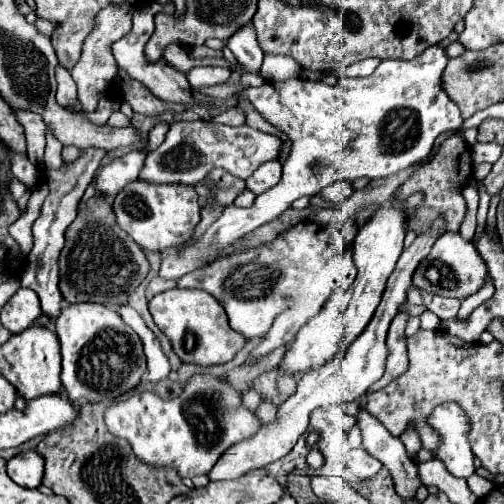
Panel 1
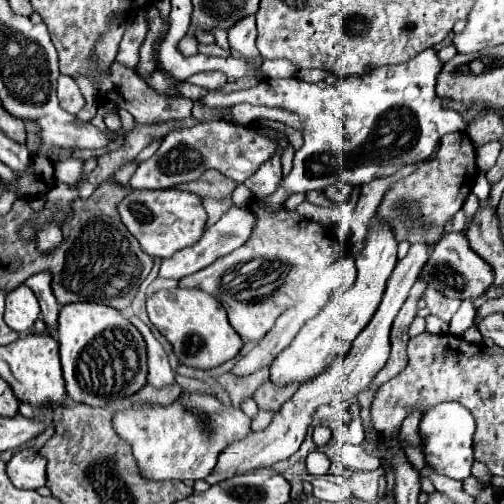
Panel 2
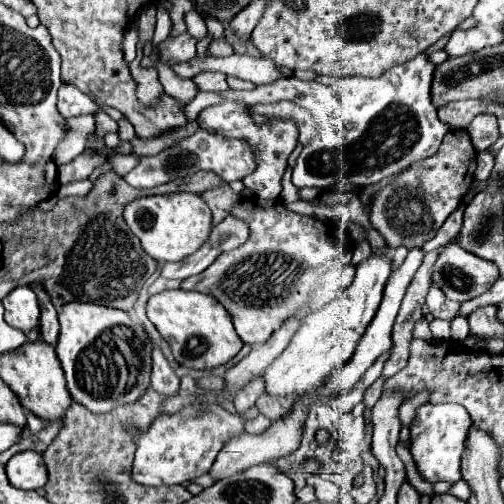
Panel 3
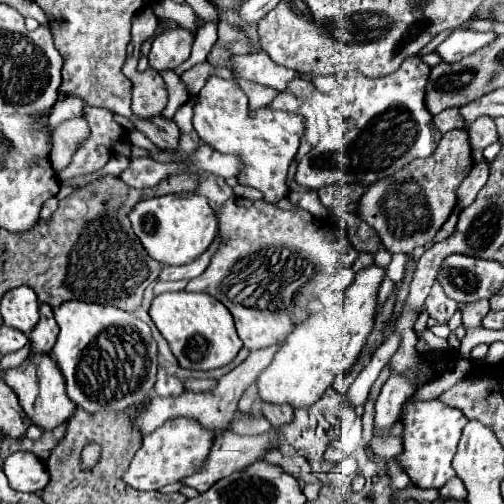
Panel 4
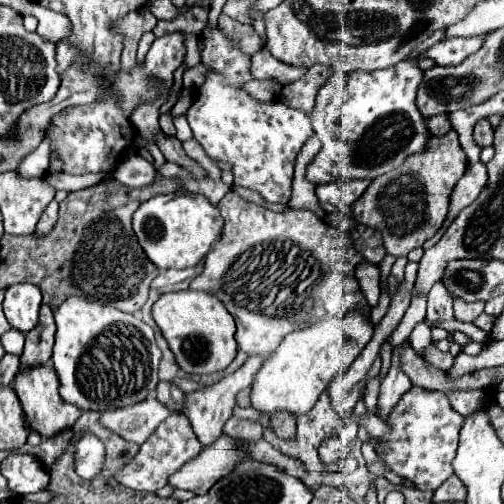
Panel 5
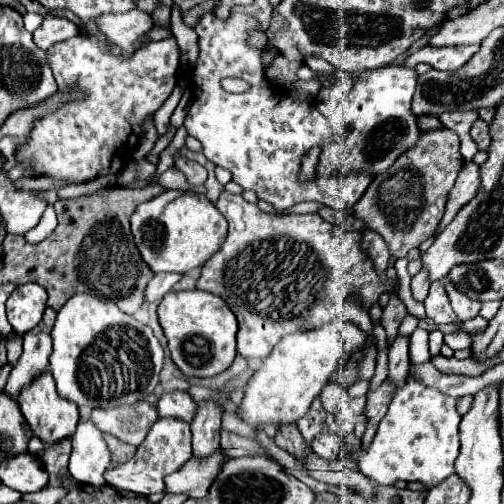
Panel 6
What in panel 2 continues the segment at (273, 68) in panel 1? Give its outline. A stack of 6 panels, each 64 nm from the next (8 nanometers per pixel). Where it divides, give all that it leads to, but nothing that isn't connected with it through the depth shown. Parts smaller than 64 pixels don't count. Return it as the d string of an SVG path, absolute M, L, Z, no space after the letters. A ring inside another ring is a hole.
M264 60L260 70L266 78L292 78L298 72L290 60Z

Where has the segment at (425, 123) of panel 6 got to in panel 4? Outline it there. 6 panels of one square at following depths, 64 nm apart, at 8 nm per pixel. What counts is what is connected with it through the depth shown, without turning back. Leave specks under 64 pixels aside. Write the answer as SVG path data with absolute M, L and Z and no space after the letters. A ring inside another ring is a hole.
M446 108L444 112L434 116L434 124L438 126L440 132L450 132L454 128L464 128L466 122L464 122L464 118L460 114L460 108L450 108L450 110Z

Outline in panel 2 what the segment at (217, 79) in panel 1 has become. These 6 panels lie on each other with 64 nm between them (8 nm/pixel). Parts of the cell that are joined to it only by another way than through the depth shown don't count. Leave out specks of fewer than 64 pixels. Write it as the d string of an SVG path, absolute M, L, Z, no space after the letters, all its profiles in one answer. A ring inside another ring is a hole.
M198 72L198 74L190 76L188 82L196 86L204 86L208 90L216 90L226 84L226 76L224 76L224 72Z

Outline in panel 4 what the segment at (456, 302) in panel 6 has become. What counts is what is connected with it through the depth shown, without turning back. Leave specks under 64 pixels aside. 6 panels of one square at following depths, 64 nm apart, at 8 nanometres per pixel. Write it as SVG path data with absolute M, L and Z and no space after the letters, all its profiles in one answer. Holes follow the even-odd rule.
M478 300L474 304L462 306L462 322L466 328L482 328L482 318L490 312L488 300Z

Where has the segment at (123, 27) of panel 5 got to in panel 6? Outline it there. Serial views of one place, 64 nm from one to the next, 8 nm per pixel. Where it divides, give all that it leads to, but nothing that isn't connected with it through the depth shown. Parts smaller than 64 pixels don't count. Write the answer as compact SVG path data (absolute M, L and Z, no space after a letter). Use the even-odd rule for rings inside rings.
M128 10L124 14L108 14L98 20L100 30L108 34L108 38L122 48L122 56L132 56L134 42L152 30L152 16L142 10Z

